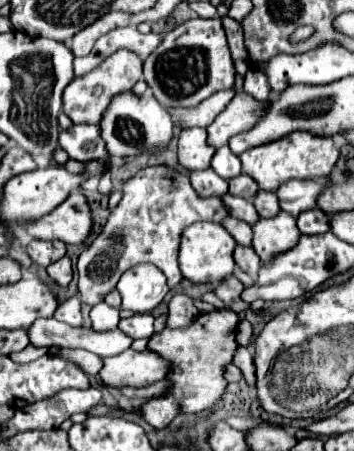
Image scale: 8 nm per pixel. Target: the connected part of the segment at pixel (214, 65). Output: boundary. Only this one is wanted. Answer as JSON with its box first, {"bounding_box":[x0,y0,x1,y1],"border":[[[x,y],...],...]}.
{"bounding_box":[144,19,234,107],"border":[[[190,19],[164,35],[162,43],[144,61],[144,81],[162,107],[196,107],[212,93],[234,85],[234,63],[226,33],[218,19]]]}

